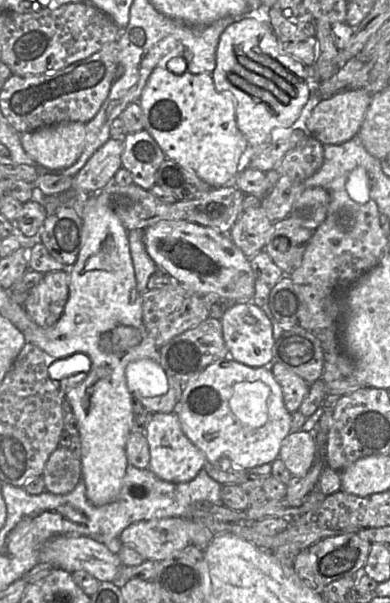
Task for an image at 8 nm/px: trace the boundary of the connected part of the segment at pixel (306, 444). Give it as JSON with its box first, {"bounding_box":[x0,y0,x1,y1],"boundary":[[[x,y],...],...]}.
{"bounding_box":[279,432,317,476],"boundary":[[[312,432],[290,433],[282,442],[279,457],[292,476],[305,476],[317,460],[317,445]]]}

